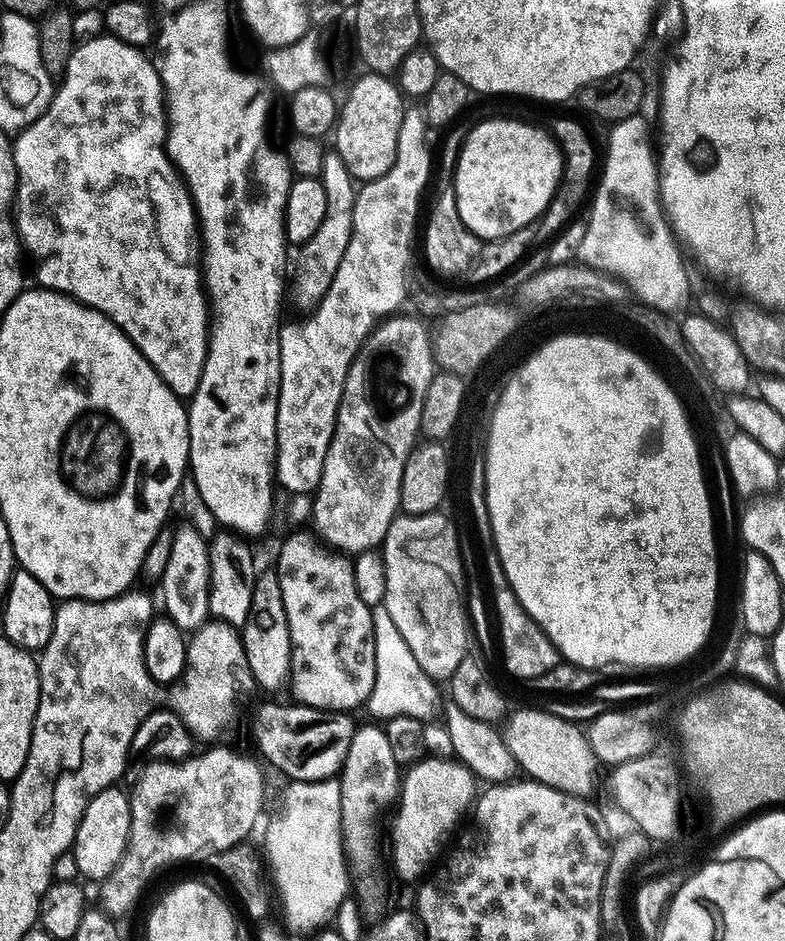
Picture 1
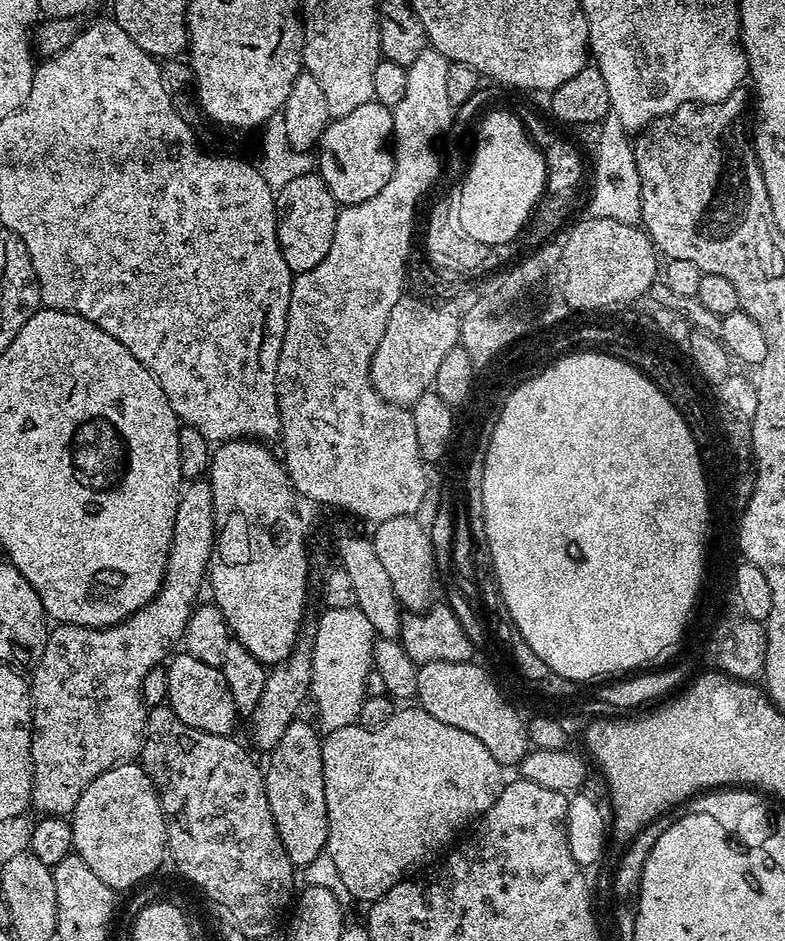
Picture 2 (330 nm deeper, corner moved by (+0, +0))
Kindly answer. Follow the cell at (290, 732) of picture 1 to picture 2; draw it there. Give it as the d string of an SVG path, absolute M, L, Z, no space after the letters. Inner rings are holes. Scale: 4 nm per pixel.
M187 654L179 655L173 655L166 664L168 670L167 707L172 708L174 714L178 714L178 718L182 718L182 722L186 722L186 726L194 726L206 734L229 735L233 731L231 728L236 724L238 709L234 698L230 694L230 686L226 682L223 671L214 666L206 666L206 662L198 662L198 658L193 656Z

